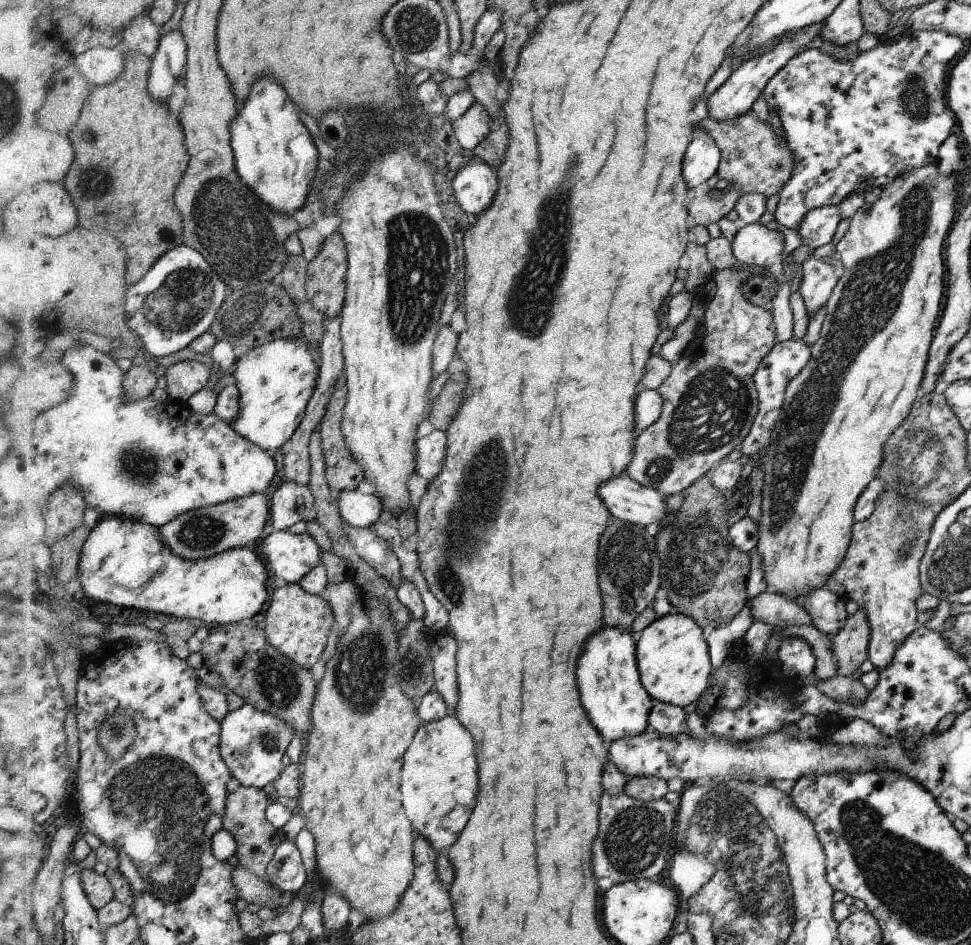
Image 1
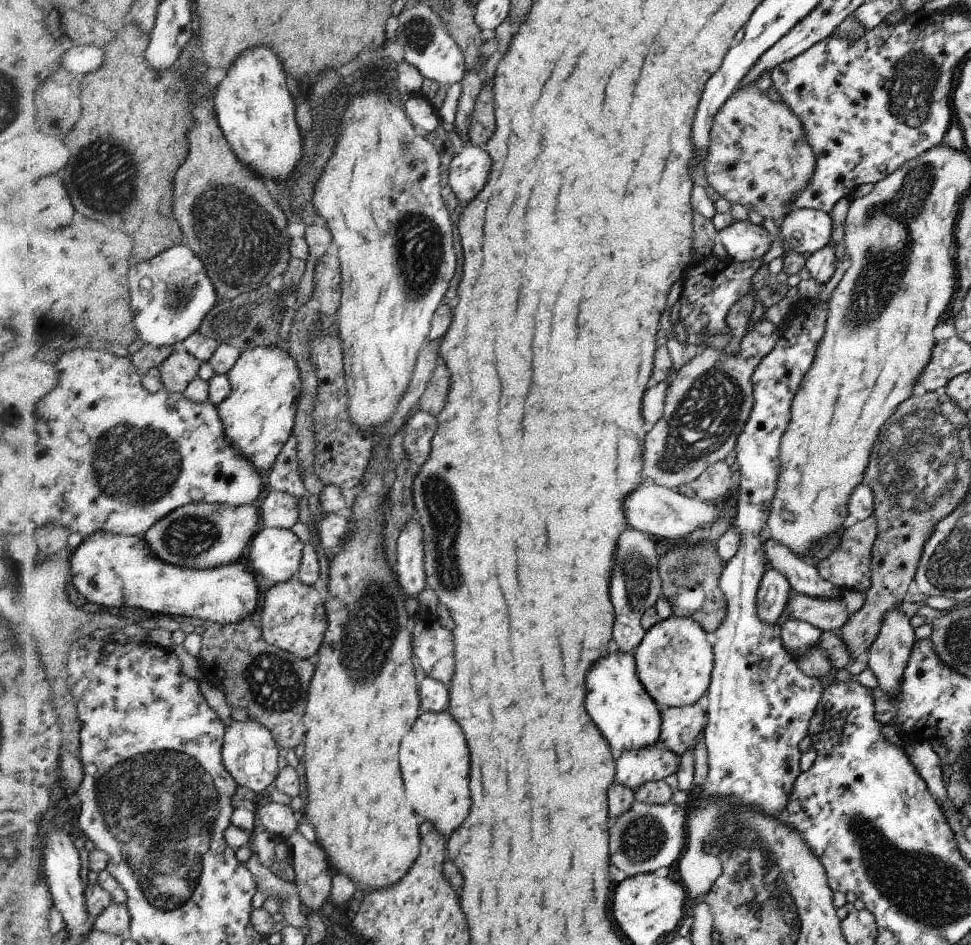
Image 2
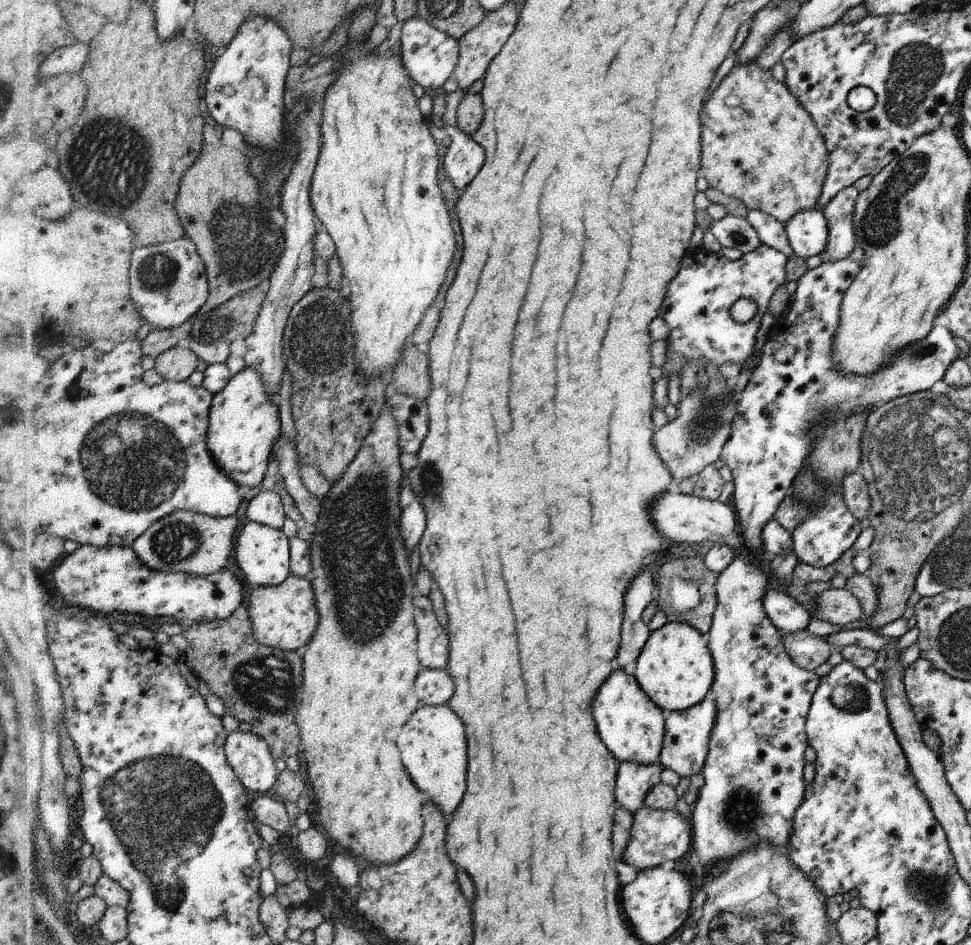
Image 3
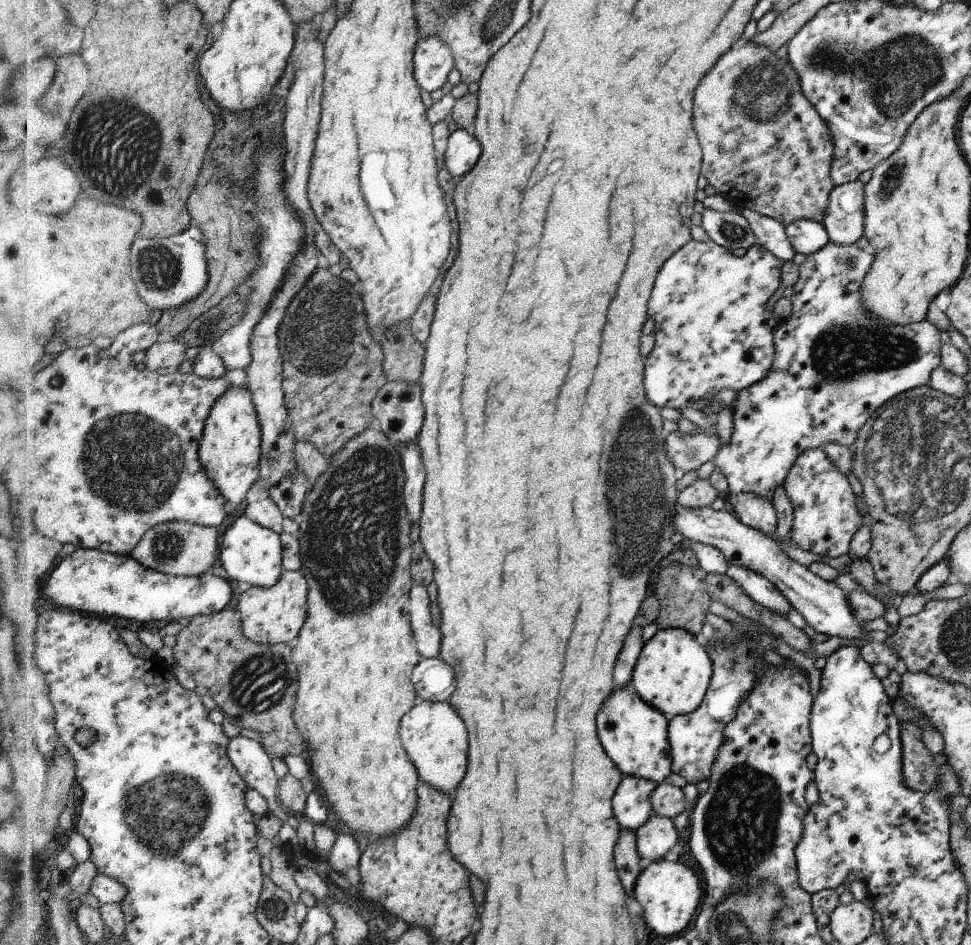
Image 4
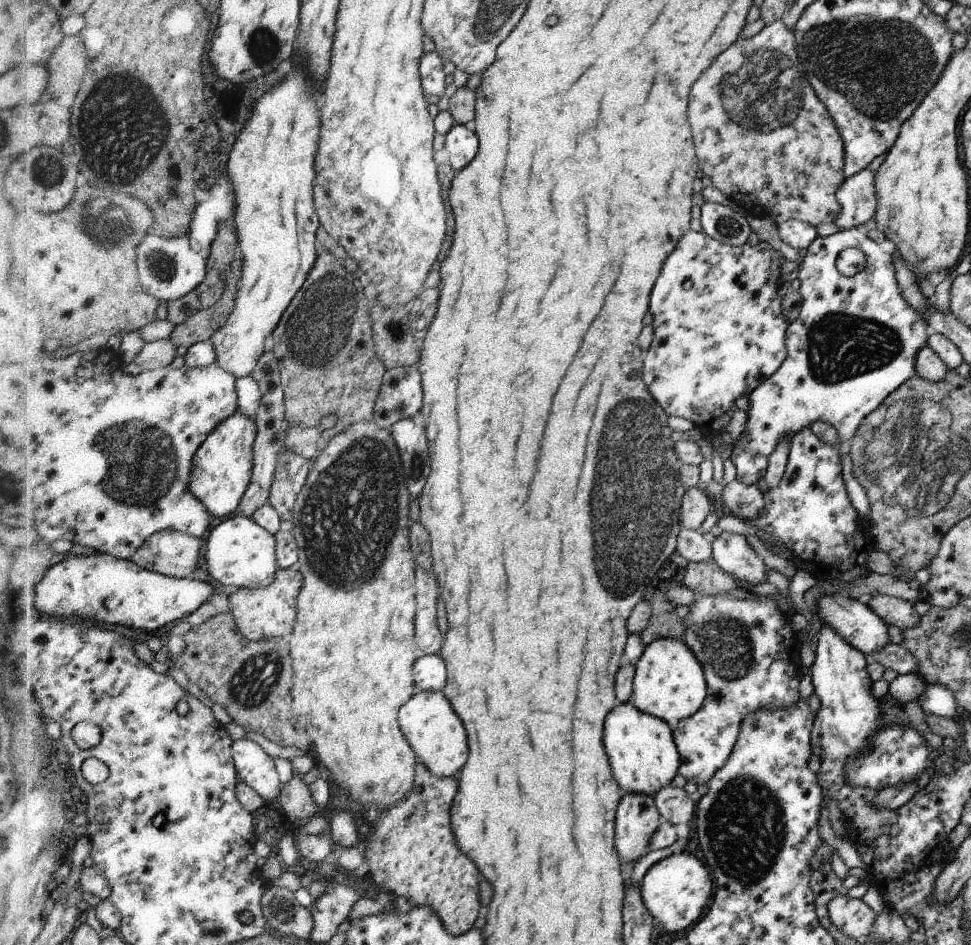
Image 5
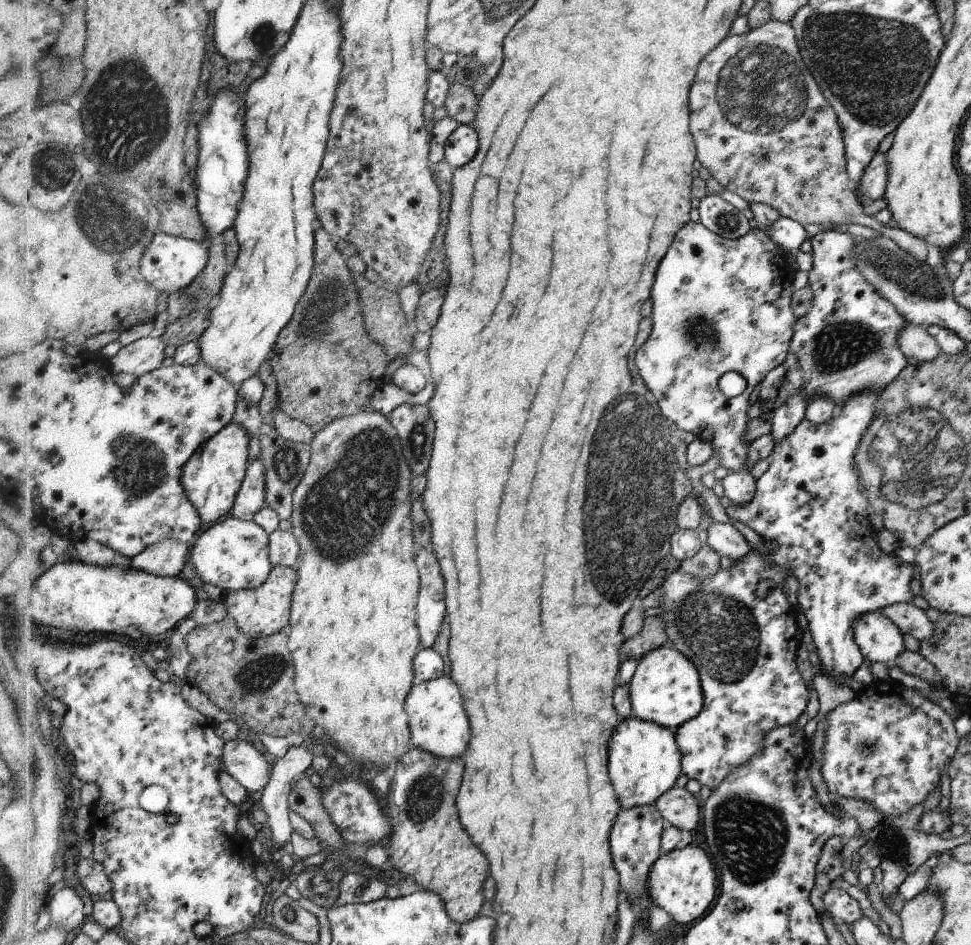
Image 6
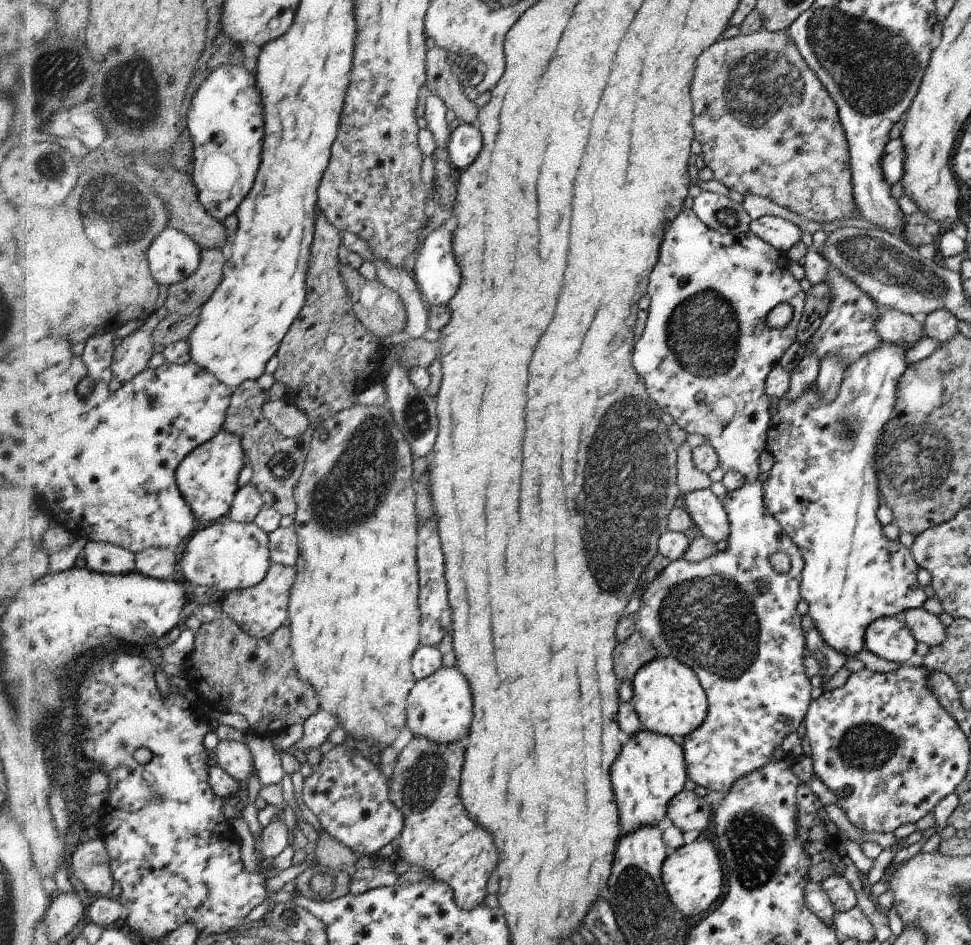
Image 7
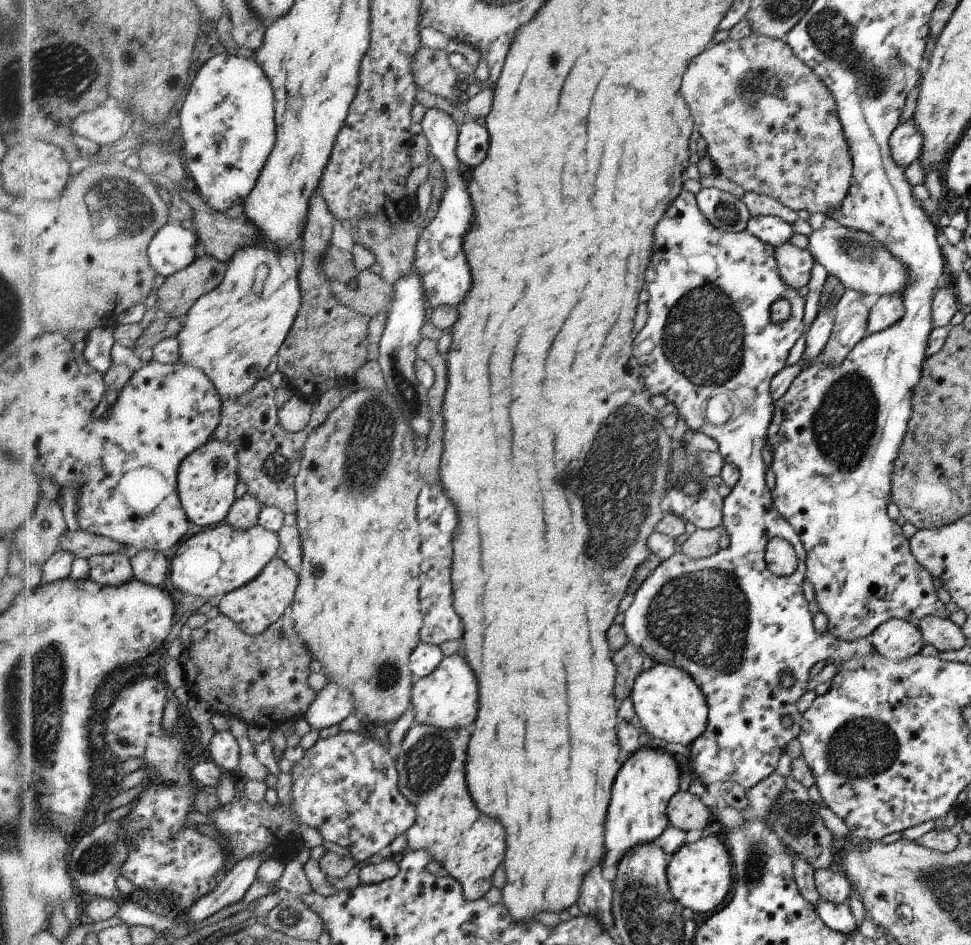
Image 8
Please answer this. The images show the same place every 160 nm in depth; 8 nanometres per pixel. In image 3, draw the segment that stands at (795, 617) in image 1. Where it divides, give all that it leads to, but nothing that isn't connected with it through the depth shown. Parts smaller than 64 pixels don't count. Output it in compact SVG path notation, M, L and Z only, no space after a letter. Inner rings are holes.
M828 589L815 596L814 620L824 620L836 626L864 618L859 600L846 589Z

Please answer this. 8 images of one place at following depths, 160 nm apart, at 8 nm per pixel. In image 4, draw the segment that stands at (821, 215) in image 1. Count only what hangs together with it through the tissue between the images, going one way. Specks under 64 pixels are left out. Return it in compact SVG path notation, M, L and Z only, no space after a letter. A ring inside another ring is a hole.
M802 219L785 225L785 231L795 252L806 256L817 253L830 242L825 225L812 219Z

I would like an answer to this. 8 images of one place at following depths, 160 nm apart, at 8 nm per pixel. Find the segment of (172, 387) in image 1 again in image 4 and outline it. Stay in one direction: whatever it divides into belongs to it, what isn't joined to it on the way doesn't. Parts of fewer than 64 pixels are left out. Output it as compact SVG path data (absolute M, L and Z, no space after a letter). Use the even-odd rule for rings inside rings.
M169 341L167 343L155 343L147 354L148 369L162 373L163 375L174 374L181 370L188 361L188 348L186 342Z

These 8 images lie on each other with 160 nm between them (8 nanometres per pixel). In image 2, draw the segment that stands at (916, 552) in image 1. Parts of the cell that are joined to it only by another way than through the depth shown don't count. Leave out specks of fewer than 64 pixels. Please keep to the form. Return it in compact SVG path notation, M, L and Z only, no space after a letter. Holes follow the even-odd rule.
M874 514L864 521L850 521L841 534L835 551L818 561L816 567L824 578L842 590L866 594L872 584L872 550L878 536L878 518ZM894 607L885 612L881 632L878 633L877 640L873 642L872 648L867 650L867 668L876 675L878 688L890 693L893 697L897 698L899 684L915 639L916 636L914 636L914 630L912 630L912 624L910 624L908 616L904 616L904 612L900 607Z

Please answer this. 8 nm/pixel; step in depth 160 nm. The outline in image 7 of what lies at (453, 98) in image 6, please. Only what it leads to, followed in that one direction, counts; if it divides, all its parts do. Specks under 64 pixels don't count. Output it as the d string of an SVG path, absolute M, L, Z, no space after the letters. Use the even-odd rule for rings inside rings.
M437 46L428 50L426 54L428 89L445 102L450 116L475 125L479 109L474 101L468 100L464 95L462 84L457 76L452 74L452 64L447 60L447 53Z

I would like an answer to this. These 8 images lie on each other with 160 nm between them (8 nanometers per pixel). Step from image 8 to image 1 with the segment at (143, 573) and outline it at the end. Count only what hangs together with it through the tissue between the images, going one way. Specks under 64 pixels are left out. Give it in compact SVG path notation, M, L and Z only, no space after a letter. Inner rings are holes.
M256 493L221 505L202 507L175 518L163 526L164 540L174 552L197 561L230 549L259 545L270 530L270 500L267 493Z

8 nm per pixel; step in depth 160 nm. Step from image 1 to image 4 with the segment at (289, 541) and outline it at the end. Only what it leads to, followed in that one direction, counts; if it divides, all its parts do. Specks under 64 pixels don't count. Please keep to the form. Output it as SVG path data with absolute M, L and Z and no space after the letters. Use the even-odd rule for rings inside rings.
M247 514L232 528L223 533L221 563L229 574L229 580L248 582L254 587L270 588L282 576L282 545L277 531L254 522Z

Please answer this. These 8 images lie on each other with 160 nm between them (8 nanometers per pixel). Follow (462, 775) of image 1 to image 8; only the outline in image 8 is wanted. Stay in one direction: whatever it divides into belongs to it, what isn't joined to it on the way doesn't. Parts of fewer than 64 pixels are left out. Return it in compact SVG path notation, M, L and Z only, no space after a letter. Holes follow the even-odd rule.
M457 654L444 657L428 676L419 678L413 688L413 709L416 722L421 725L445 731L468 728L478 710L478 684L465 658Z

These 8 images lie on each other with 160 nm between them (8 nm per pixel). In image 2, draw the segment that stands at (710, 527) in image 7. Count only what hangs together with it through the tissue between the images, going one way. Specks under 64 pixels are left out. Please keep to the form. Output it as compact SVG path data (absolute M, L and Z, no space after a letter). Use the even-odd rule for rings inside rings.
M789 618L781 625L781 639L784 648L796 657L806 655L821 638L822 631L810 623Z

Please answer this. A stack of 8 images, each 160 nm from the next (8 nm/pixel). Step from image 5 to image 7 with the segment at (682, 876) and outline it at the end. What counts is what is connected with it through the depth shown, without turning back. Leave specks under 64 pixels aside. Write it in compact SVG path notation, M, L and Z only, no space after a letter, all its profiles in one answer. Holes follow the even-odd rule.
M696 840L668 854L661 868L661 878L665 884L666 895L670 896L670 901L676 909L686 917L700 916L708 912L722 898L724 872L718 852L710 844L710 840L700 840L700 842Z

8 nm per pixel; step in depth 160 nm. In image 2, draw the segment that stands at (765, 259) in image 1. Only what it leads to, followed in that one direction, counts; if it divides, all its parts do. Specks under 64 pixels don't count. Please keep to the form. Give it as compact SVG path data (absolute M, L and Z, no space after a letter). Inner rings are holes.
M750 219L745 221L737 221L734 224L722 229L719 232L718 242L724 245L727 250L728 260L735 261L736 263L743 263L744 261L756 261L770 250L774 237L762 225L750 222Z

